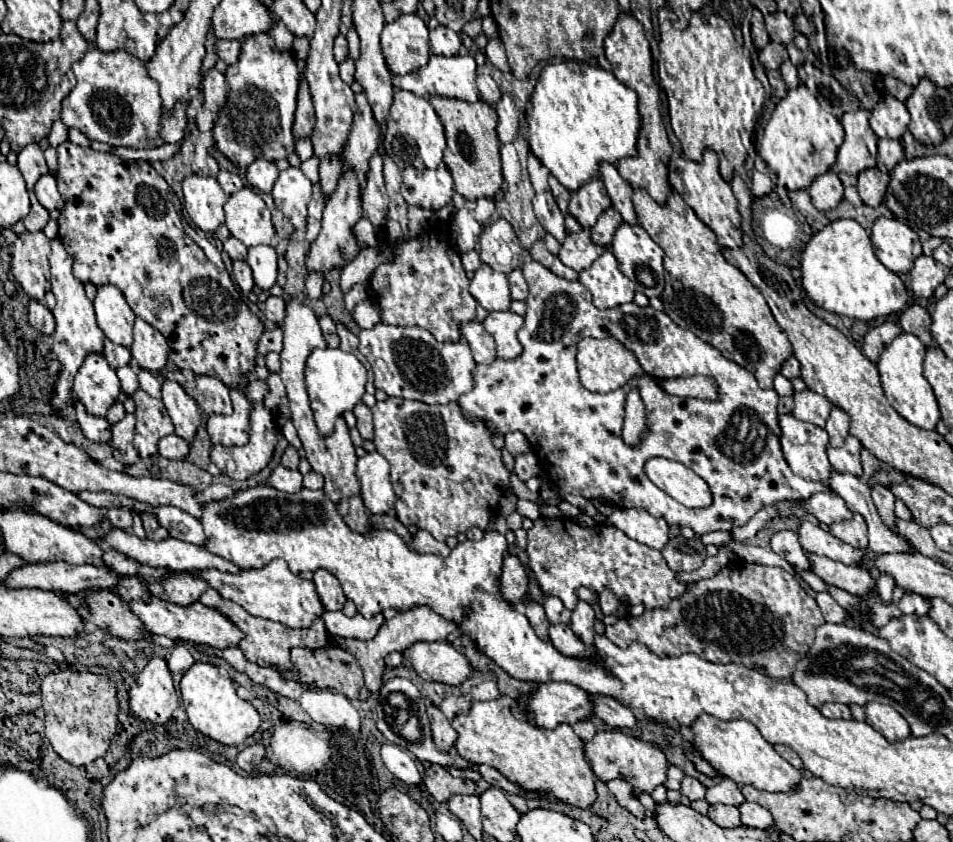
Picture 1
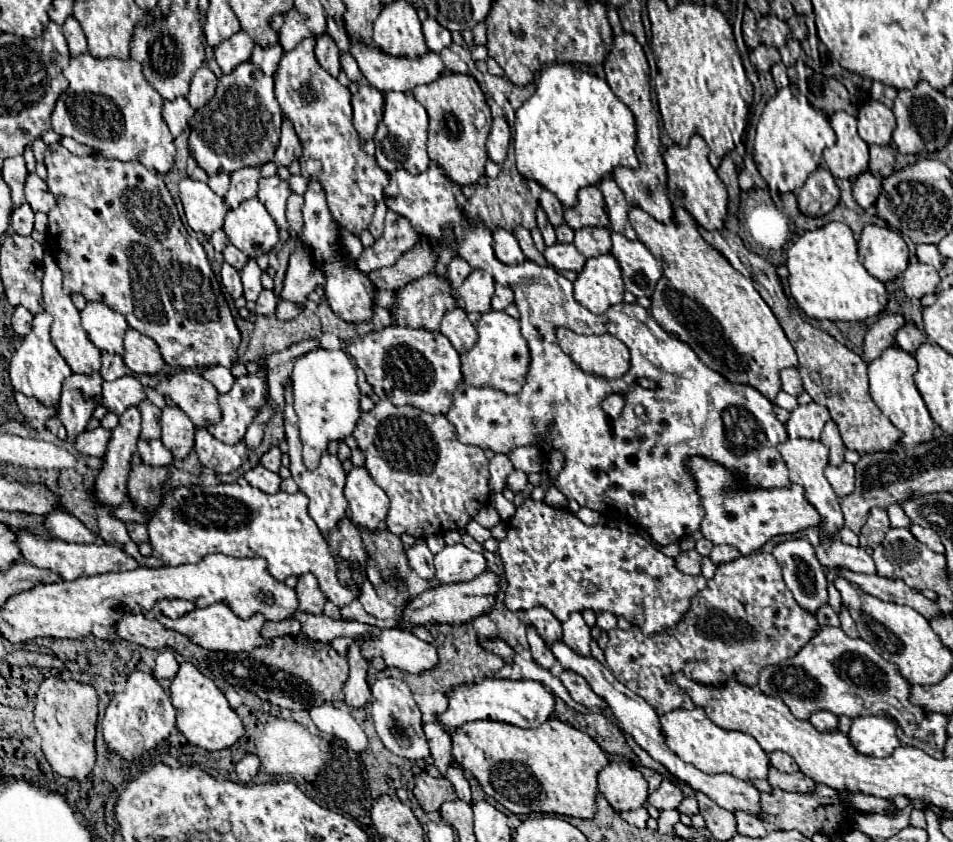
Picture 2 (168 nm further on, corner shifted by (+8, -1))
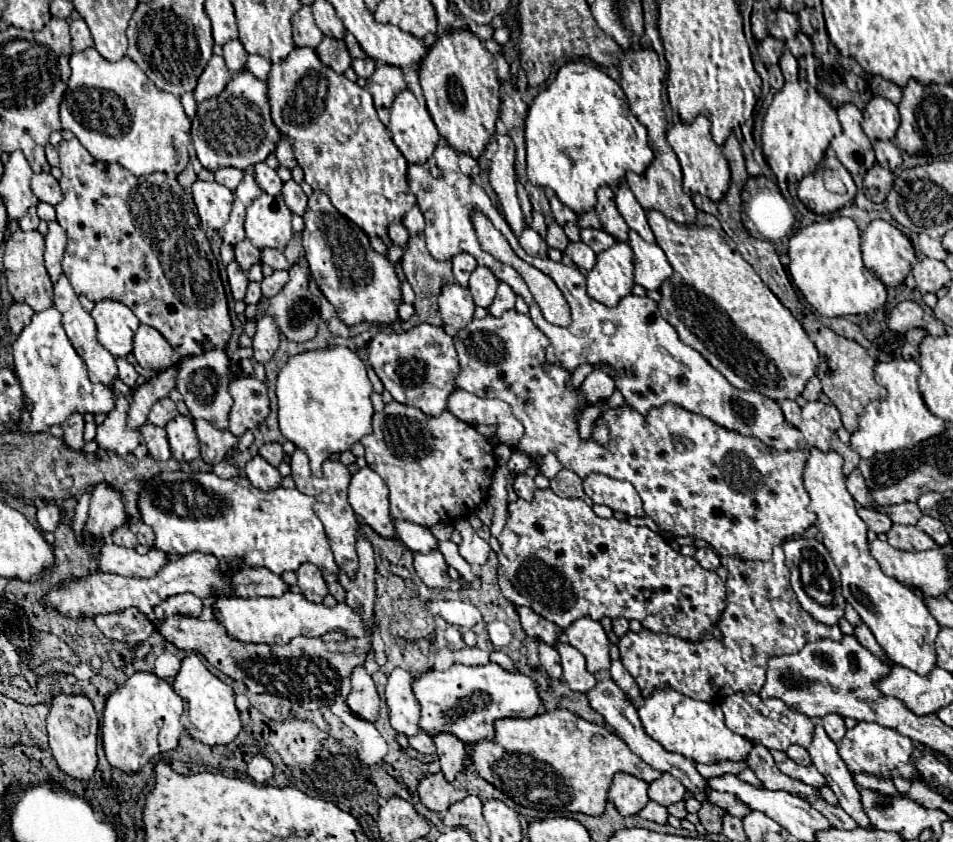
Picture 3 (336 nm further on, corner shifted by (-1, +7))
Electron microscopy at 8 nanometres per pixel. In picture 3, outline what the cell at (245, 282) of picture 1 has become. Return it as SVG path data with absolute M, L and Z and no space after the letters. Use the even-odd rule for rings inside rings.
M230 262L226 270L228 270L228 282L230 282L230 288L232 288L234 300L242 300L244 294L246 294L246 288L248 288L246 272L236 262Z

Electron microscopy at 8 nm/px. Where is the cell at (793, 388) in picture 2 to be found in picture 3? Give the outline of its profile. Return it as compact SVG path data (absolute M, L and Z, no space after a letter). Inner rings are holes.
M812 376L812 378L806 382L802 396L804 396L806 400L818 400L820 392L822 392L822 388L820 388L820 380L818 380L816 376Z

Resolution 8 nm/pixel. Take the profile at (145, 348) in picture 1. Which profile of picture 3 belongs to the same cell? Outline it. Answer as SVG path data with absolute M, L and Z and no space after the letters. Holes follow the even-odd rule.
M140 324L134 336L132 354L142 368L162 372L174 364L174 350L166 338L152 326Z

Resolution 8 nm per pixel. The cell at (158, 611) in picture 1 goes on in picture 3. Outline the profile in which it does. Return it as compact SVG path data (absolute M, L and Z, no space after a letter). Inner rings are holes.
M286 592L280 598L218 598L212 610L228 636L240 642L288 644L296 636L314 638L328 632L342 632L350 638L364 636L364 620L360 612L348 608L348 604L336 604L334 608L312 604L300 592Z

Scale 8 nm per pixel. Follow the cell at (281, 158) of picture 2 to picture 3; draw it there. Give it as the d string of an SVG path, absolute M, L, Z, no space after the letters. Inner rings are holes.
M282 136L282 140L278 142L276 156L278 156L280 166L284 166L284 168L290 168L292 170L296 166L296 158L294 158L294 152L292 152L292 144L290 144L290 140L286 136Z

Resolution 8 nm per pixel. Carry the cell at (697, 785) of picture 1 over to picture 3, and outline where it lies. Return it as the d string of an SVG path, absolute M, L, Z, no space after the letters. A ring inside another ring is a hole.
M662 774L660 780L654 780L650 784L650 790L648 790L648 796L650 800L662 804L662 806L670 806L670 804L676 804L680 800L686 798L686 788L684 784L680 784L678 778L674 778L672 774Z

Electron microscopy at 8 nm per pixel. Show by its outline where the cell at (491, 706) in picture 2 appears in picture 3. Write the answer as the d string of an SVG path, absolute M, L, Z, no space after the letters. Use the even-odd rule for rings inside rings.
M490 662L486 666L454 664L450 670L430 670L412 684L416 700L420 702L420 728L430 736L438 732L452 732L466 744L478 740L492 740L494 720L498 718L532 718L540 708L540 694L536 682L520 672L508 672Z

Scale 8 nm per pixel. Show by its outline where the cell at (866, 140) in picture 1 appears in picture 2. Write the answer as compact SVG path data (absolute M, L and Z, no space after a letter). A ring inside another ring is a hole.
M835 112L831 118L831 128L837 134L837 142L823 150L823 162L835 178L853 180L867 170L869 150L867 144L857 134L857 120L847 112Z

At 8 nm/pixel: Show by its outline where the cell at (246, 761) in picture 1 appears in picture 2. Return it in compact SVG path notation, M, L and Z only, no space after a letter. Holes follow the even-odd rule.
M255 754L243 756L237 762L237 778L239 778L239 782L249 784L255 778L255 774L259 772L259 766L261 766L261 762L259 762L259 758Z

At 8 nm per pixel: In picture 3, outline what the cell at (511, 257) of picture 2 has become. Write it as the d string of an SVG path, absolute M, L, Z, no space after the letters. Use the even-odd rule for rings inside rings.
M524 228L524 232L518 236L518 242L520 246L524 248L526 254L530 256L540 256L540 258L546 258L548 256L548 244L544 242L544 238L540 238L538 232L534 232L532 228Z

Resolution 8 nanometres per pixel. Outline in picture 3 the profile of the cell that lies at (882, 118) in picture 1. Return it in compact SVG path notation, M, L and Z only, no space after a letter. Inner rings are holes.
M874 96L864 108L864 134L874 140L894 140L900 124L898 106L882 96Z

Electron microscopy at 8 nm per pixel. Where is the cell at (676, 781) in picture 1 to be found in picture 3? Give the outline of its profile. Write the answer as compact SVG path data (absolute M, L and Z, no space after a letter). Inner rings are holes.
M568 710L544 712L532 718L496 720L494 730L496 736L492 740L472 744L472 764L486 782L526 808L600 816L618 770L646 782L654 782L662 776L660 770L640 760L616 734Z

